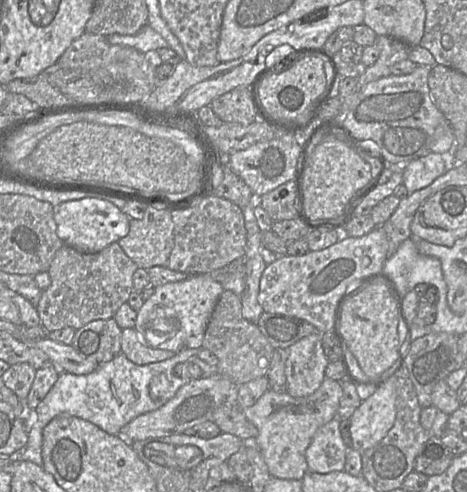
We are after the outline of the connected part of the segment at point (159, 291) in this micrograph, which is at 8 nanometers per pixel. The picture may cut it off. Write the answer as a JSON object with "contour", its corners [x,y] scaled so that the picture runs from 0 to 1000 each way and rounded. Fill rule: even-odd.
{"contour":[[[448,555],[418,557],[392,571],[332,583],[328,600],[293,634],[287,669],[304,699],[328,709],[385,715],[428,709],[456,630],[480,591]]]}

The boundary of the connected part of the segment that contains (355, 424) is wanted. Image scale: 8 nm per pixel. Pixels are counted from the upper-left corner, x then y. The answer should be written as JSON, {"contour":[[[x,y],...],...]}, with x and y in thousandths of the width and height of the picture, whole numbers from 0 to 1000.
{"contour":[[[846,762],[807,783],[803,797],[775,815],[749,848],[752,909],[773,923],[807,904],[842,868],[848,852],[848,778]]]}

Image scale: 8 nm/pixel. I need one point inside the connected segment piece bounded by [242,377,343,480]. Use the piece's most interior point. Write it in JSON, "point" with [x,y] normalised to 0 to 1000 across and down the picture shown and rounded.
{"point":[612,864]}

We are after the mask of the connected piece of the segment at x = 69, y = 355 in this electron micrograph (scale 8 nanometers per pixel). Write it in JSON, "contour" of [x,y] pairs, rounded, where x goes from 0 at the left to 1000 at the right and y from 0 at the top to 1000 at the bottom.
{"contour":[[[103,687],[64,695],[73,705],[92,713],[109,742],[128,756],[158,762],[186,762],[201,756],[214,742],[169,720],[154,701],[116,695]]]}

